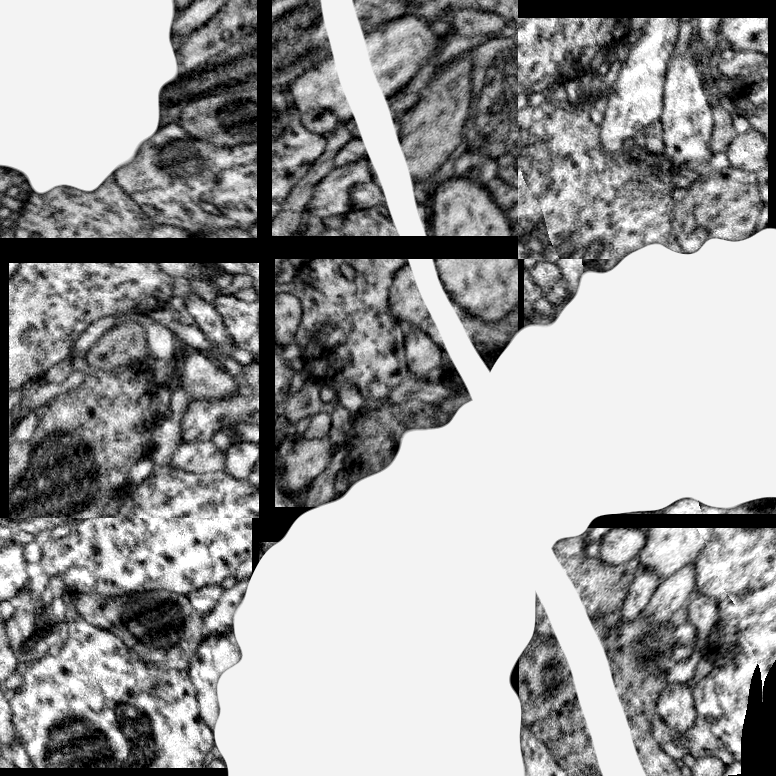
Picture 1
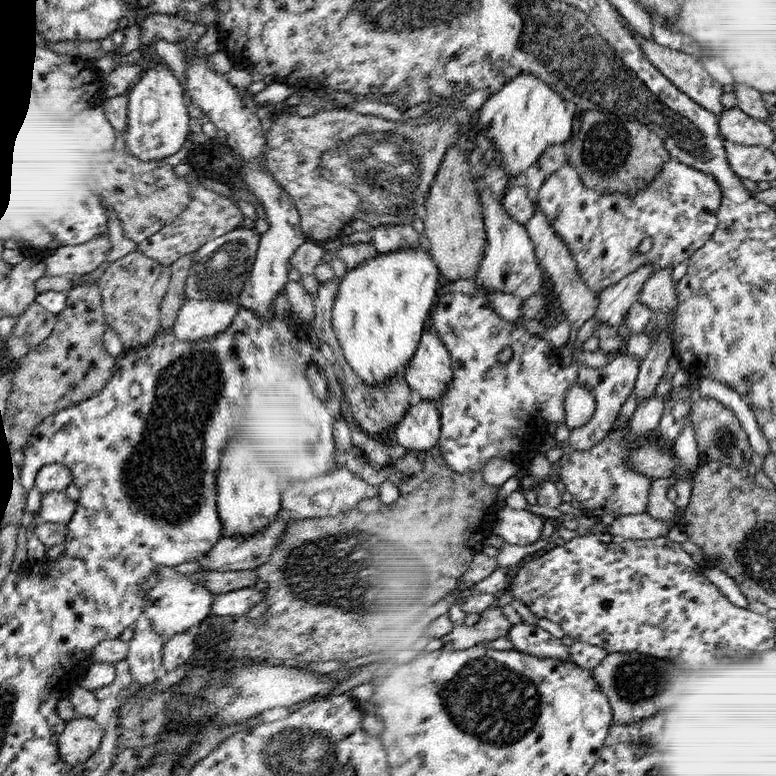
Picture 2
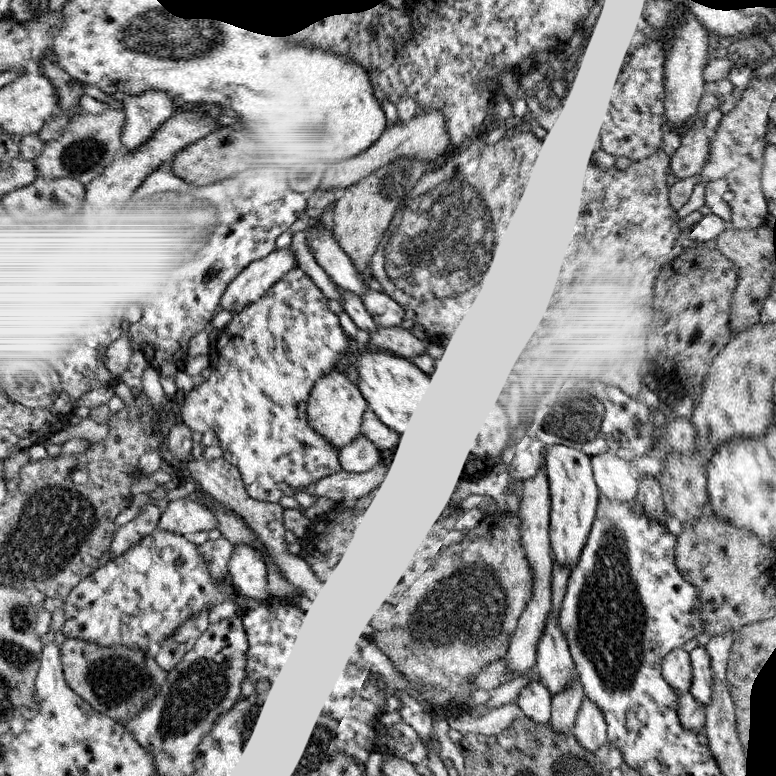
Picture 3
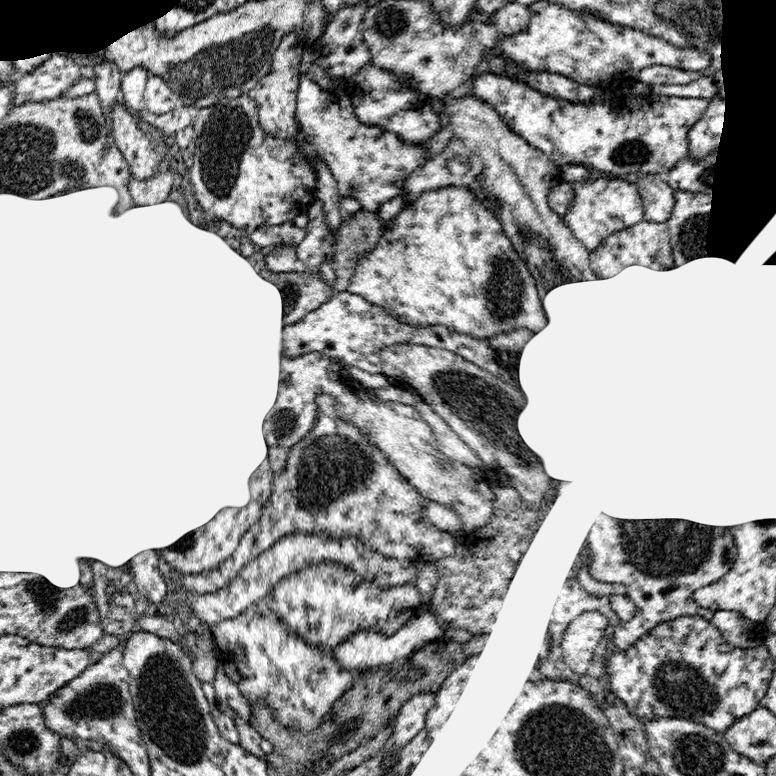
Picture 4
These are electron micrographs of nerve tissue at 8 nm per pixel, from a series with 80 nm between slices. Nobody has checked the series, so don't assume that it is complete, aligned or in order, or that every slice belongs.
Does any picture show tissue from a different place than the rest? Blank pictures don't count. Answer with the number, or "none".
4

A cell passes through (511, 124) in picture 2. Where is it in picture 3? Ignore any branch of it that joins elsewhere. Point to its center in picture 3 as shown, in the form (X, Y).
(130, 33)

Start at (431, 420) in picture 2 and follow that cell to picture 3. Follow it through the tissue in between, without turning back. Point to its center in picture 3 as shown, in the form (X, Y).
(360, 455)

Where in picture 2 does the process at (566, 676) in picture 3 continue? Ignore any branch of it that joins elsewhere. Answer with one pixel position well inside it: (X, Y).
(179, 605)

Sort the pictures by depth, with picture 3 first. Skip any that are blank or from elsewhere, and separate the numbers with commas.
3, 1, 2

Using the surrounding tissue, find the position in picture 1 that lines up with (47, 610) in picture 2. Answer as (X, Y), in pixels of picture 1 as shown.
(767, 618)

